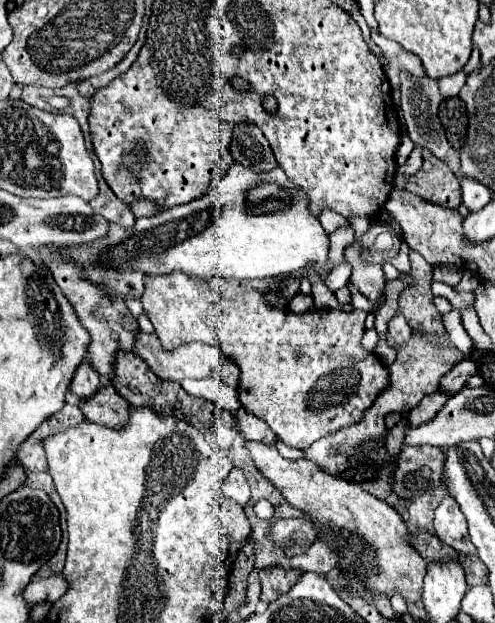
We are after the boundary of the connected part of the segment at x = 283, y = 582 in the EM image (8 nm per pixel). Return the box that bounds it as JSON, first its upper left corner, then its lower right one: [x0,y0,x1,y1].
[258,567,302,603]

